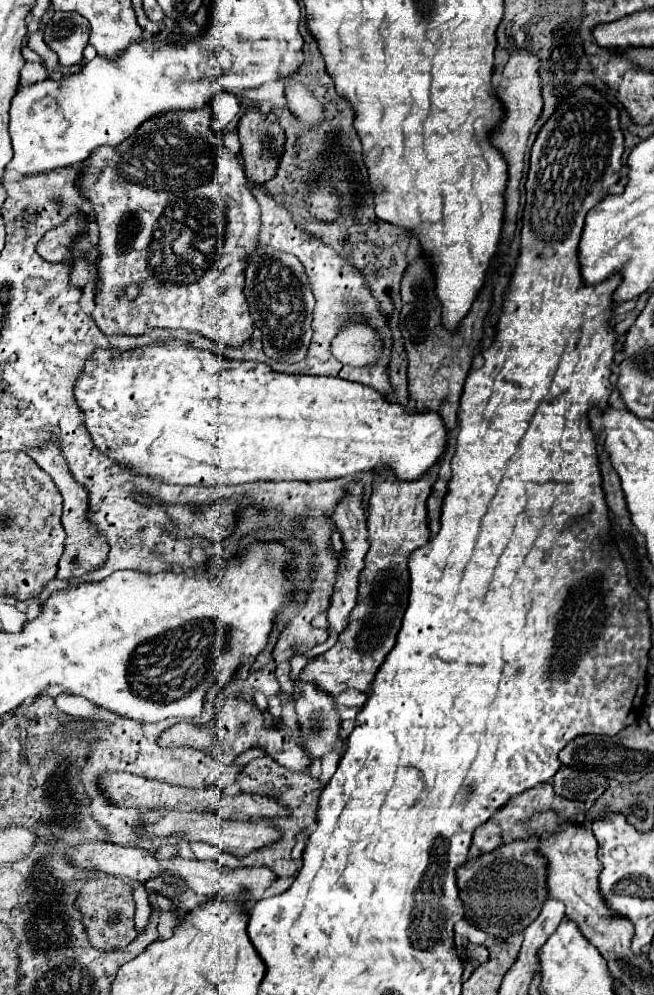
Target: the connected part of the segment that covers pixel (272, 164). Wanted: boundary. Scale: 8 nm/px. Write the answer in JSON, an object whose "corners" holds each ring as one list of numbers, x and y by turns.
{"corners":[[249,109,239,123,241,157,245,161,245,173,255,185,263,185,275,175,279,155,283,151,285,133,279,123,265,121,265,115]]}

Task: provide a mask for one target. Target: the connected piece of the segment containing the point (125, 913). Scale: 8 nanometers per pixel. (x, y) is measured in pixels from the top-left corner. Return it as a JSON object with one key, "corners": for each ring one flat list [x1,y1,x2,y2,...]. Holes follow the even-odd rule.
{"corners":[[93,877,85,883,85,887,81,889,81,895,77,899,77,907,83,913,83,923,89,935,89,941,93,947,97,949,121,949,127,947,135,937,135,921,133,921,133,913,135,913,135,901,133,901,133,891,127,883,123,883,117,877],[109,913,113,913,113,925,107,923]]}

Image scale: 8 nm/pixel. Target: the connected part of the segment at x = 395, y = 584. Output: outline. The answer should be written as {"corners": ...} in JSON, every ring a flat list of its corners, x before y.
{"corners":[[433,467,425,477,413,483,397,481,389,469,383,469,383,473,385,481,381,485,373,485,373,495,369,499,367,531,371,547,365,555,365,567,359,575,357,607,351,611,349,625,339,635,337,643,329,651,317,655,301,671,303,681,313,681,319,685,319,689,329,691,331,695,339,695,347,689,369,691,377,669,395,647,395,637,407,609,407,557,415,549,427,545,431,539,425,501,431,493,433,483,437,481,437,467]]}

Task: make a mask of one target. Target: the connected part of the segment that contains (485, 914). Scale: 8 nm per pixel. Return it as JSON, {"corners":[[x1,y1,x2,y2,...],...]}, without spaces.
{"corners":[[529,839,513,841,497,847,491,853,483,853,477,859,469,859,457,871,457,885,465,907,465,919,491,937,501,939,513,931,525,929,539,915,541,903,547,897,545,867,545,859,535,851]]}

